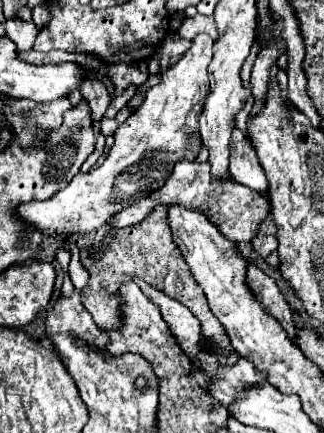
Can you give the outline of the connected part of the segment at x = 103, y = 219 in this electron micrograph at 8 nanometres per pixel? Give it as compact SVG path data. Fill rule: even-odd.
M198 34L192 40L192 46L182 54L182 58L162 74L162 82L146 90L144 104L134 114L130 114L130 118L114 132L114 146L108 150L106 160L98 168L90 170L88 174L78 172L68 182L68 186L58 190L52 198L20 204L16 208L18 218L22 222L34 226L40 232L58 230L56 234L64 234L64 236L90 234L90 232L100 230L104 224L108 224L112 214L122 212L124 208L132 206L136 200L146 198L152 192L140 176L156 176L156 190L158 190L166 184L166 178L170 178L170 170L174 168L176 162L194 160L198 156L200 148L202 148L202 138L200 138L200 132L198 132L198 118L202 114L202 106L204 106L204 100L206 100L206 94L208 94L206 68L212 62L212 46L214 46L214 40L210 36Z

